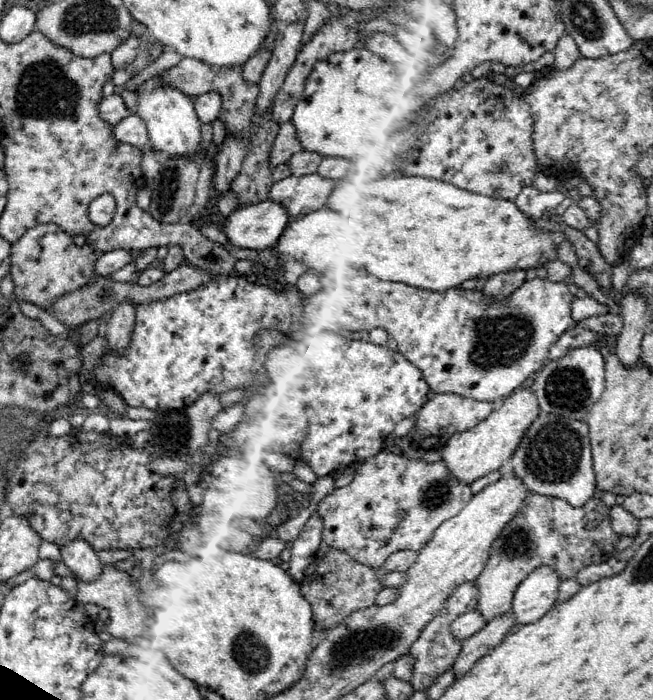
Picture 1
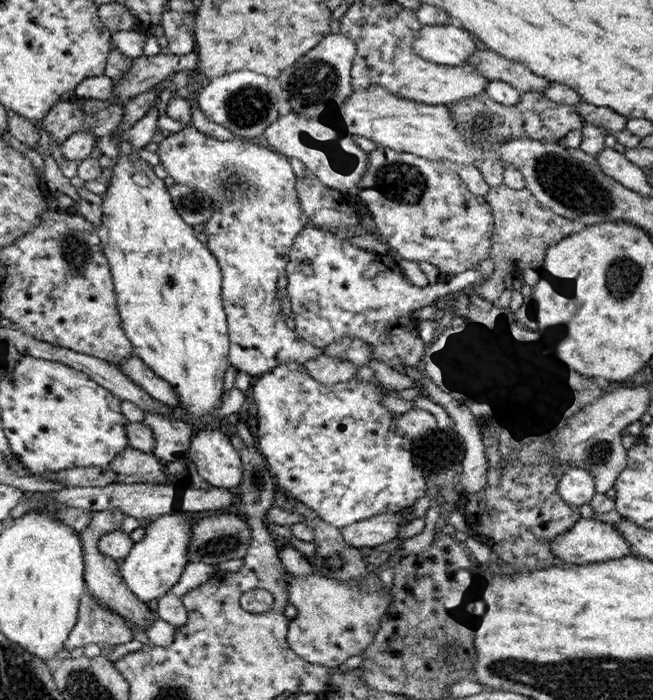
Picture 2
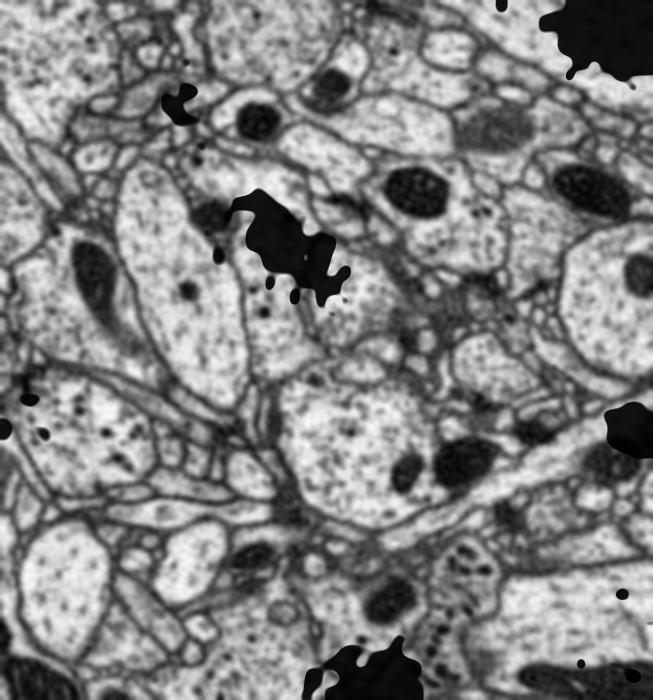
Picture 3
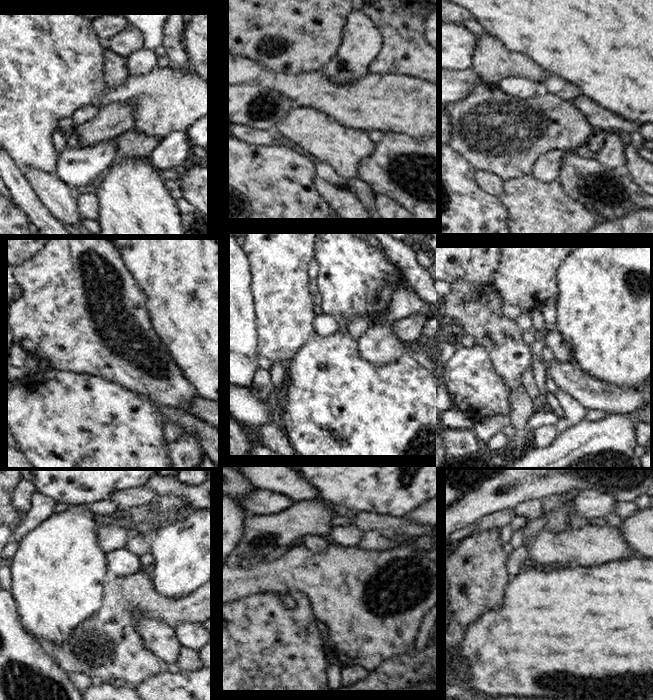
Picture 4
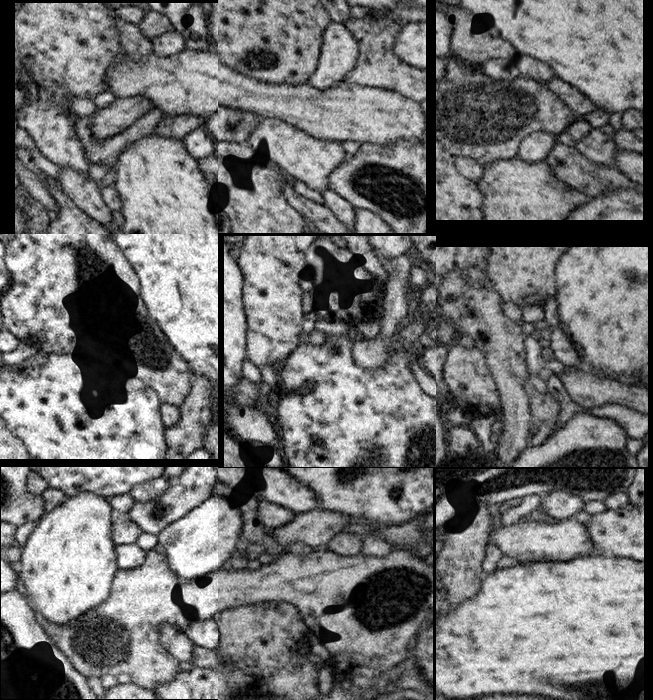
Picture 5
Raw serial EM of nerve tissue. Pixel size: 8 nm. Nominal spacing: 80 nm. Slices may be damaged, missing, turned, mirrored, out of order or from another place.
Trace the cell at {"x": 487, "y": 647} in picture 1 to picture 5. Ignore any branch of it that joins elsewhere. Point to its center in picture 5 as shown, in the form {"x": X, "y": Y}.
{"x": 472, "y": 41}

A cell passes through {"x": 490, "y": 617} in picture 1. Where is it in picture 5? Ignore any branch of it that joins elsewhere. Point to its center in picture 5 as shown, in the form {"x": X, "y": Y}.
{"x": 378, "y": 66}

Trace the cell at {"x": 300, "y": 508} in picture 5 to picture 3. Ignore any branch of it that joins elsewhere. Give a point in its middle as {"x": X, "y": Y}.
{"x": 245, "y": 474}

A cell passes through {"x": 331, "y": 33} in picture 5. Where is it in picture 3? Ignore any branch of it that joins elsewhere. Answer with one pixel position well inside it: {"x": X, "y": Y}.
{"x": 338, "y": 83}

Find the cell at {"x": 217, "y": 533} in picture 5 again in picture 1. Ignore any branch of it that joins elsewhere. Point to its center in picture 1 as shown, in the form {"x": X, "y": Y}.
{"x": 173, "y": 128}

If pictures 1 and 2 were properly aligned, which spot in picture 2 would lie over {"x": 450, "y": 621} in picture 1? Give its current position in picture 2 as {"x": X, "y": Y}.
{"x": 511, "y": 116}

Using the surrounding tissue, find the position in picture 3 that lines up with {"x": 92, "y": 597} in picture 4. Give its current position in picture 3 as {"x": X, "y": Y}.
{"x": 100, "y": 593}

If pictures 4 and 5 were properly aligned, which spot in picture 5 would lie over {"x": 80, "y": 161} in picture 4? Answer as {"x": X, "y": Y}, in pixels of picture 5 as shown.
{"x": 105, "y": 149}

